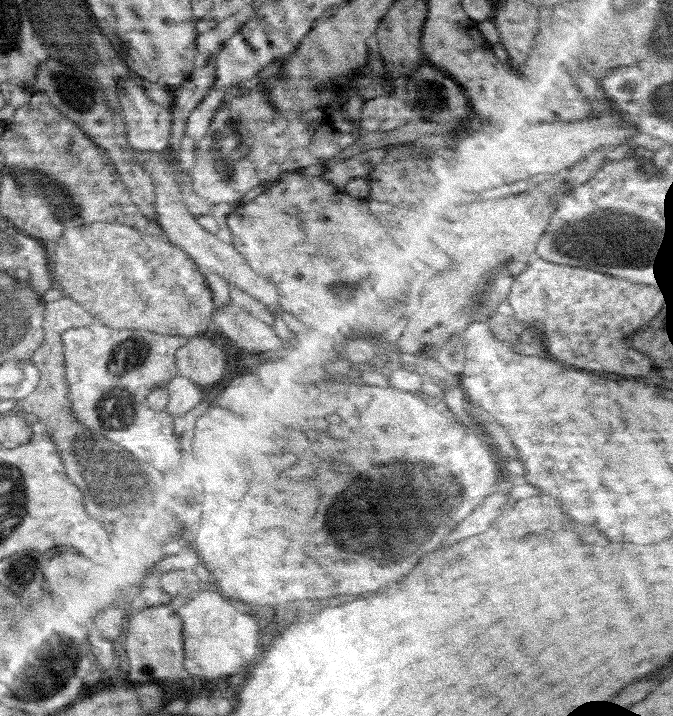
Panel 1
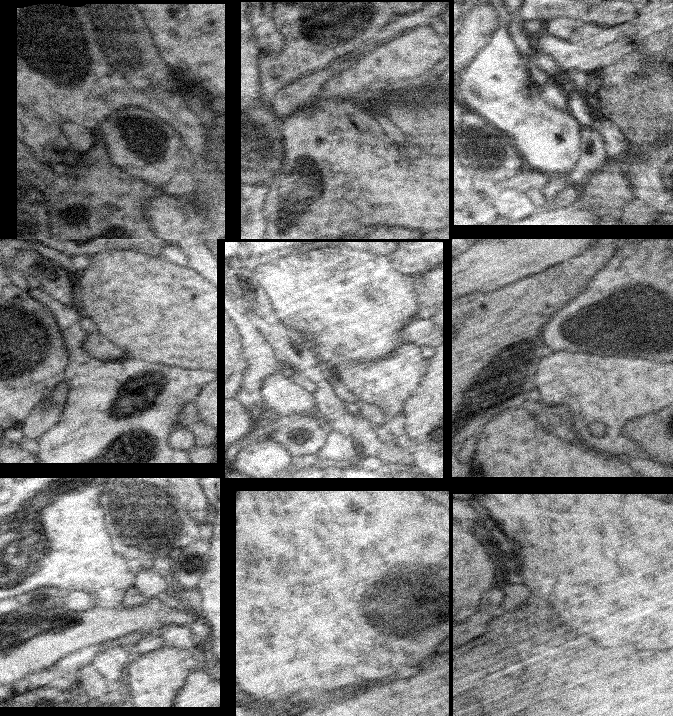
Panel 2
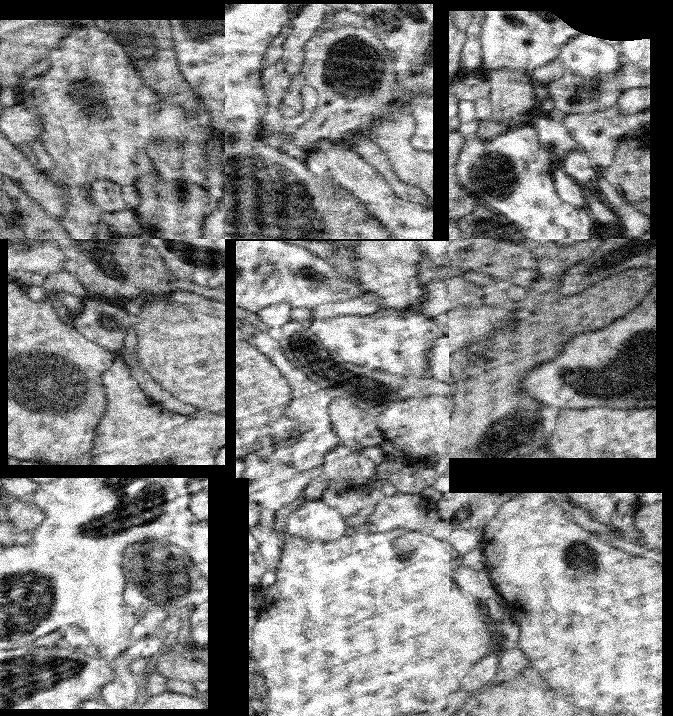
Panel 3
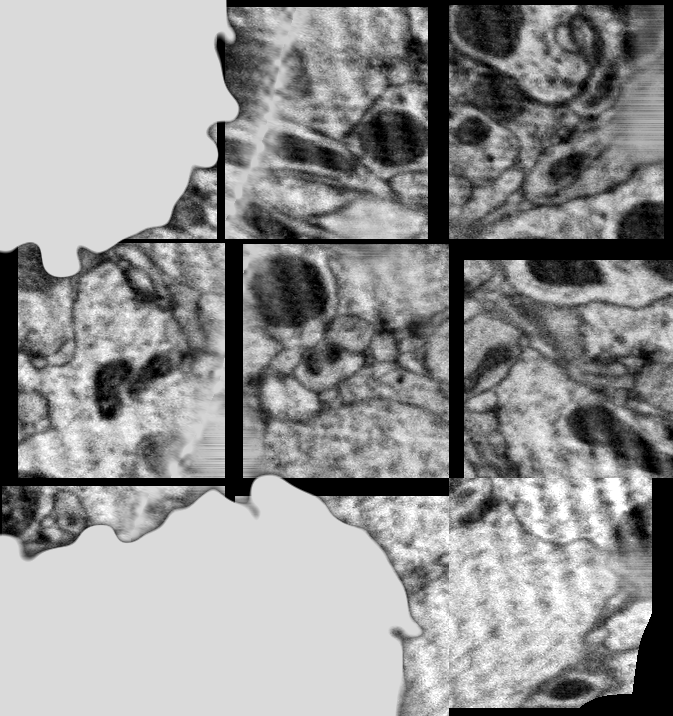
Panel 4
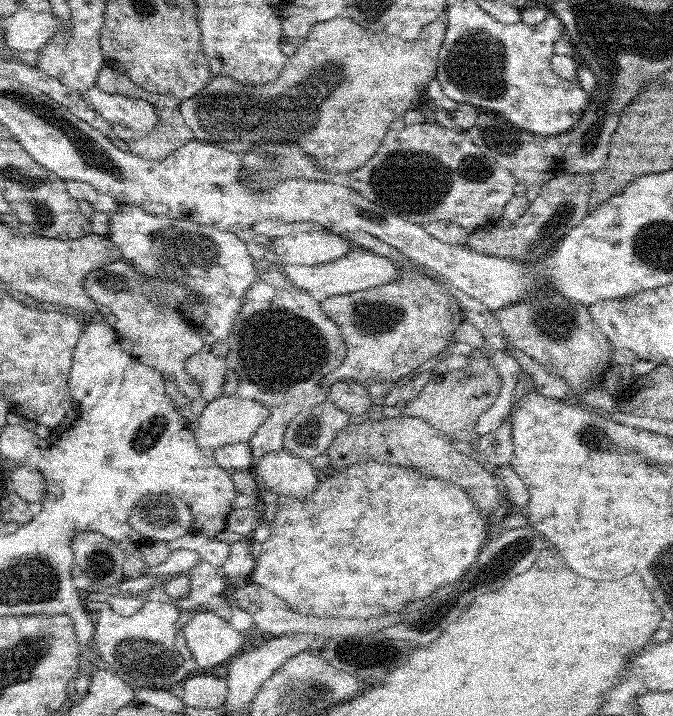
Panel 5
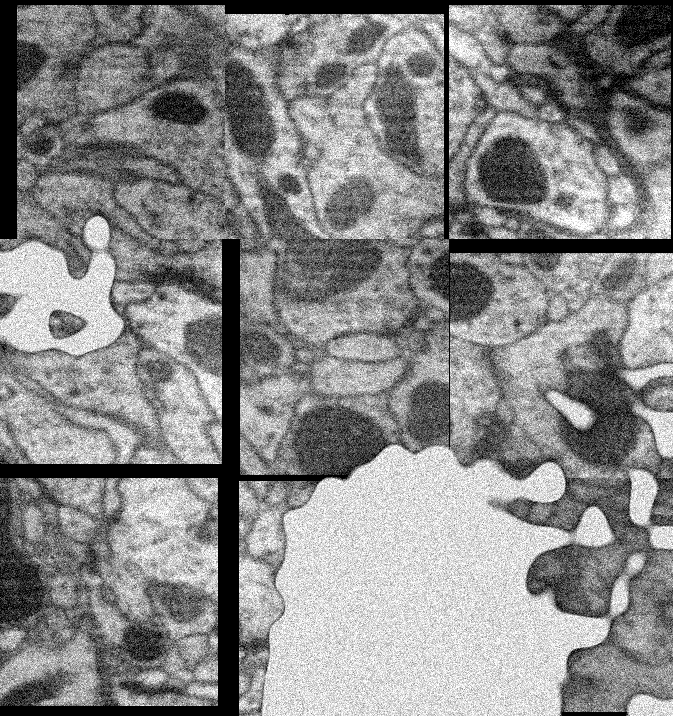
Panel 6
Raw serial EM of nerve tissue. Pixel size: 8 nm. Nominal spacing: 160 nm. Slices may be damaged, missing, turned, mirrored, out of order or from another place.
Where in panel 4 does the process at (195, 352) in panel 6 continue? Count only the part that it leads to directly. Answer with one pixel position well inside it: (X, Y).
(187, 210)

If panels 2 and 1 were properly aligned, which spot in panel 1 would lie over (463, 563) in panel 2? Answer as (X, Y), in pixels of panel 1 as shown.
(449, 469)

